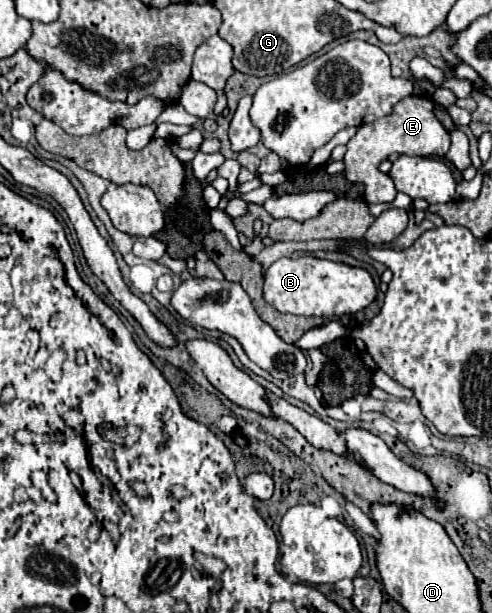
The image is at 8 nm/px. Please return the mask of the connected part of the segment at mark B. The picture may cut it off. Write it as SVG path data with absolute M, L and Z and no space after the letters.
M313 256L301 258L279 258L265 272L263 298L279 312L299 316L339 316L353 314L367 308L375 300L375 284L367 270L351 268L347 264L321 260Z

